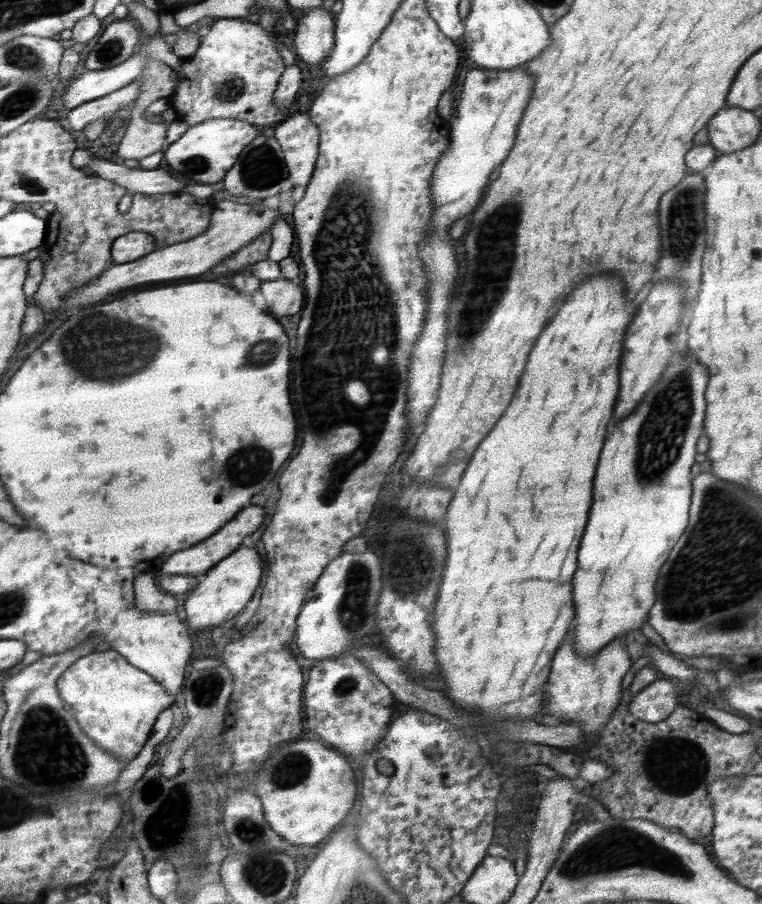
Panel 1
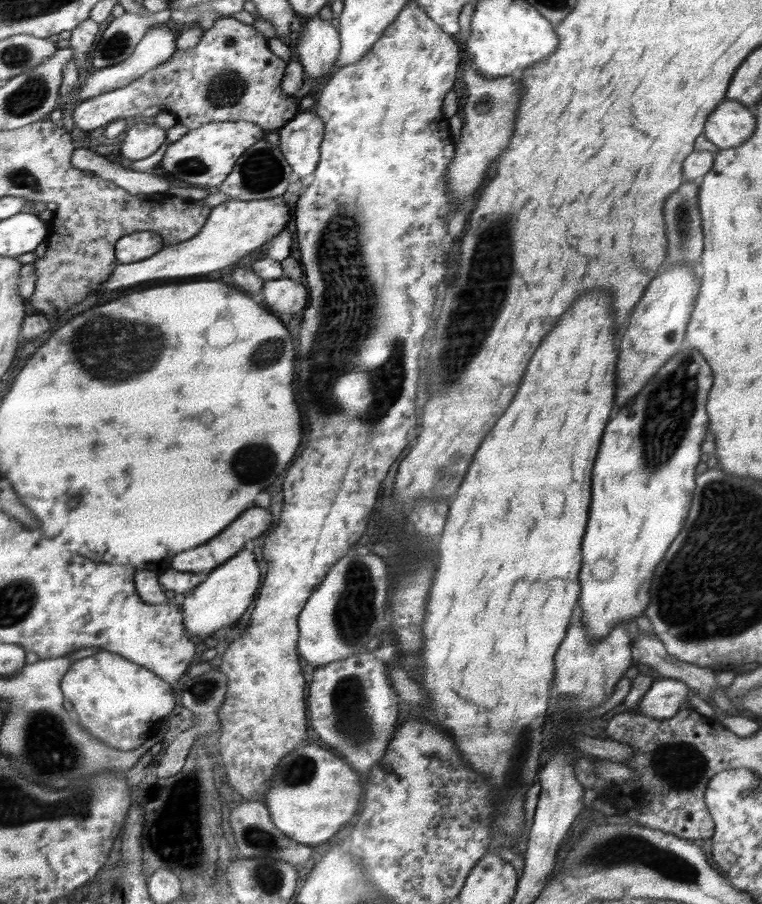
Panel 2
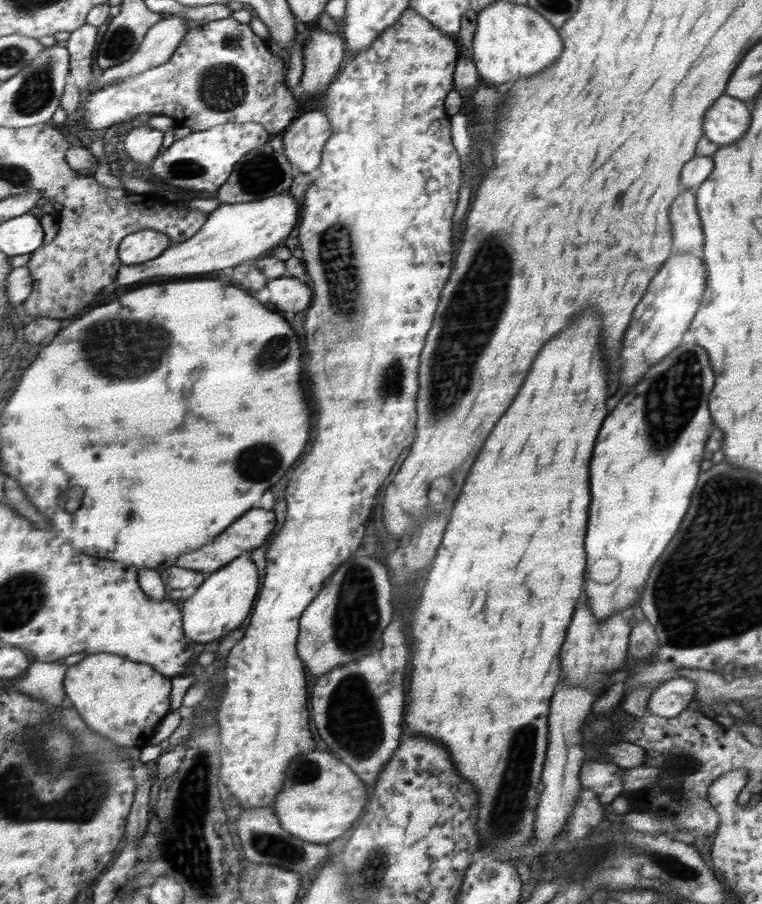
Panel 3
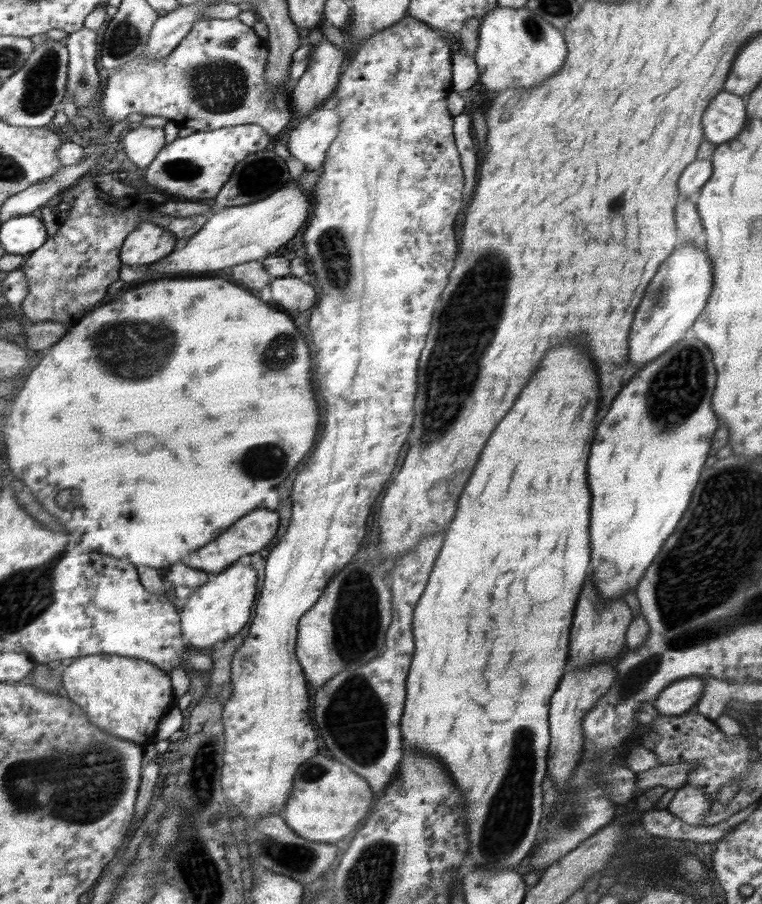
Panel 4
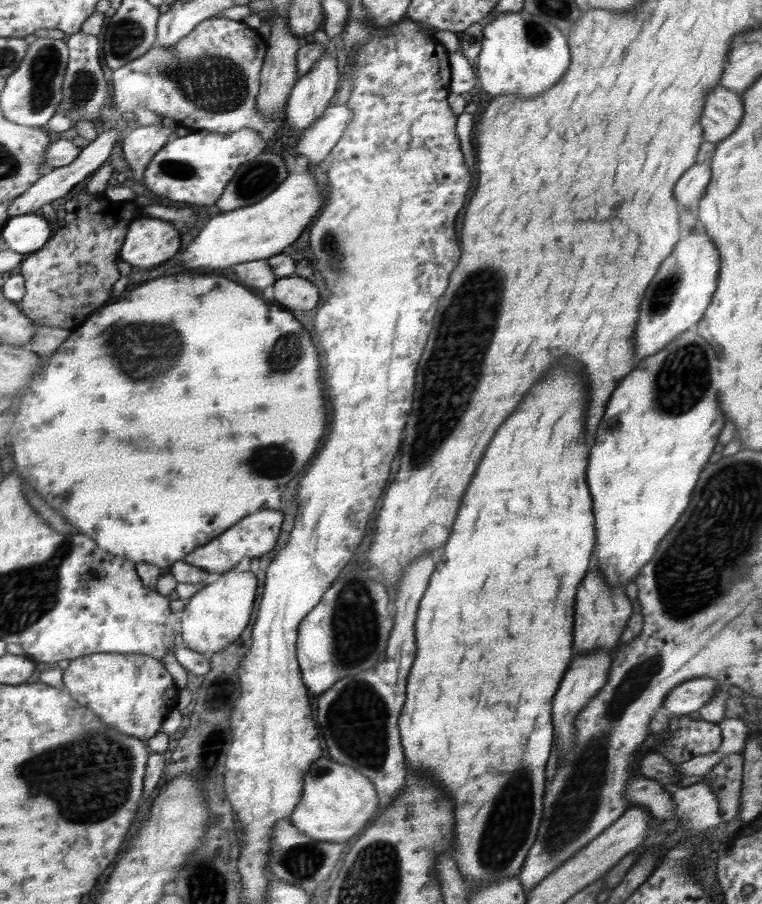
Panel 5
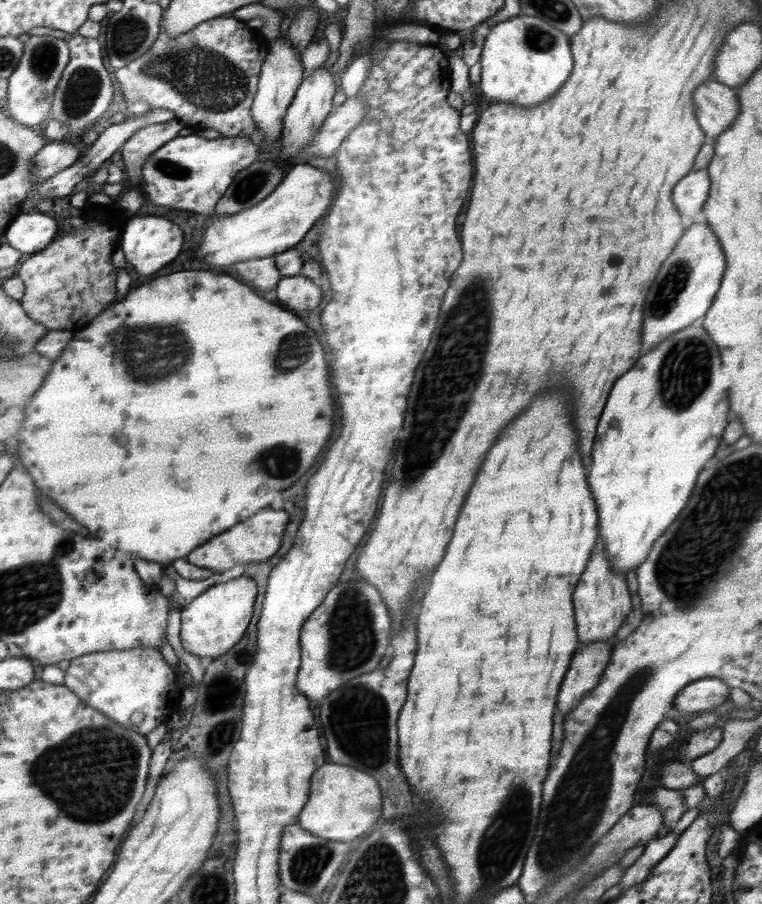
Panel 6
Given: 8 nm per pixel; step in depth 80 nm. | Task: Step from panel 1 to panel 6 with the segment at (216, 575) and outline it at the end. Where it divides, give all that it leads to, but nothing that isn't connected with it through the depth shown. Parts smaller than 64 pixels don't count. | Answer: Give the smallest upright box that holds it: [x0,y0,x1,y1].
[179,576,256,658]

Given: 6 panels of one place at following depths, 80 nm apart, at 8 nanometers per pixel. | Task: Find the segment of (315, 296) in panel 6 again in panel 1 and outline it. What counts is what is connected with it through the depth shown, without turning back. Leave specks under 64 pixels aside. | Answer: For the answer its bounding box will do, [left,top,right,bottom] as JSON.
[259,278,304,317]

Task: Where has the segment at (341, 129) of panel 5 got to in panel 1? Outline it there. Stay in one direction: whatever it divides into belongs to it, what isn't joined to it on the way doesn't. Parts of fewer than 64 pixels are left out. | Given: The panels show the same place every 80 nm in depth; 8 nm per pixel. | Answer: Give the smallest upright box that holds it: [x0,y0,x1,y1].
[275,114,319,192]

